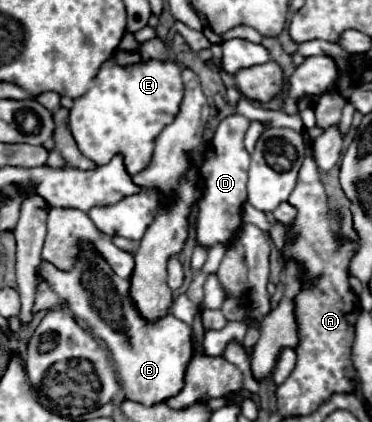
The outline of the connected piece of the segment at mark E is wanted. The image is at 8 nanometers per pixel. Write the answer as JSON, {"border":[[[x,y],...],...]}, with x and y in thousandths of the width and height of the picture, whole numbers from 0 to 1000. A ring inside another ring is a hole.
{"border":[[[290,137],[247,190],[242,213],[199,237],[188,256],[188,308],[210,355],[253,389],[290,389],[312,365],[333,370],[333,393],[349,417],[382,408],[409,384],[414,332],[473,280],[495,204],[484,156],[473,147],[376,142],[323,156]]]}

